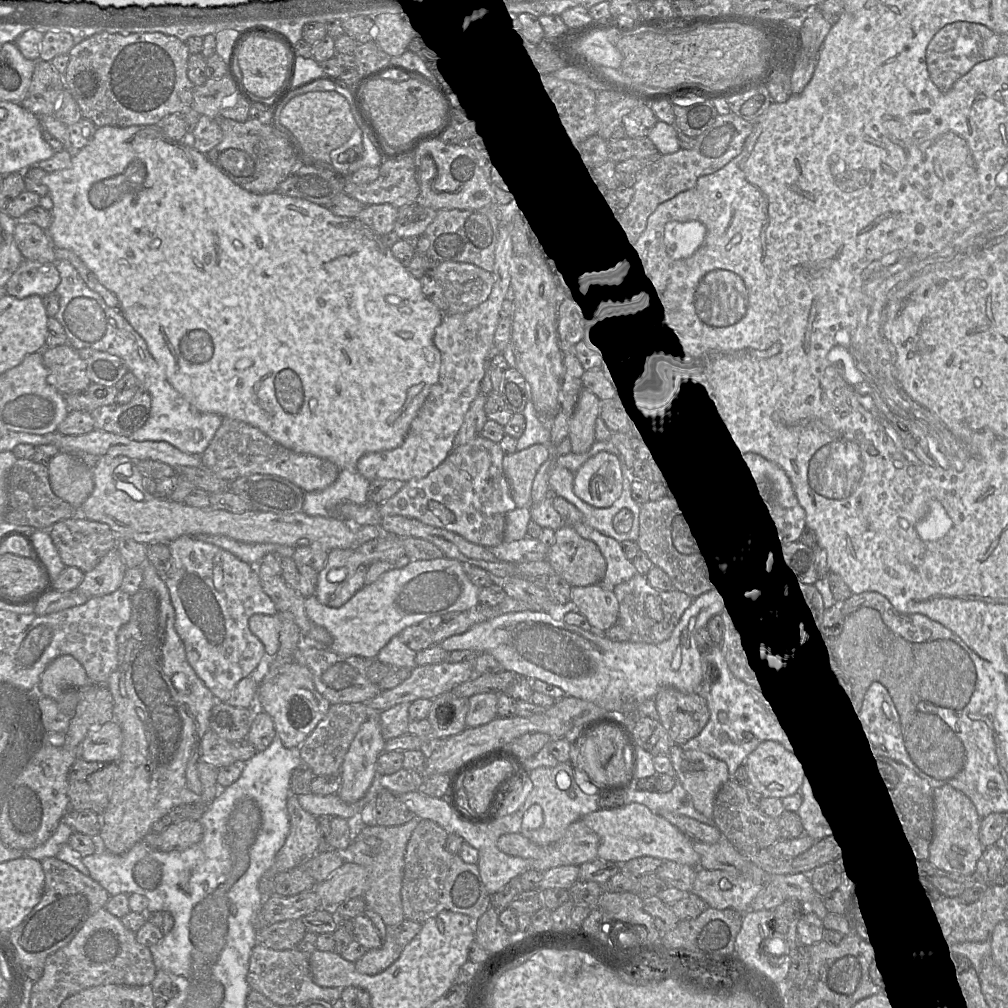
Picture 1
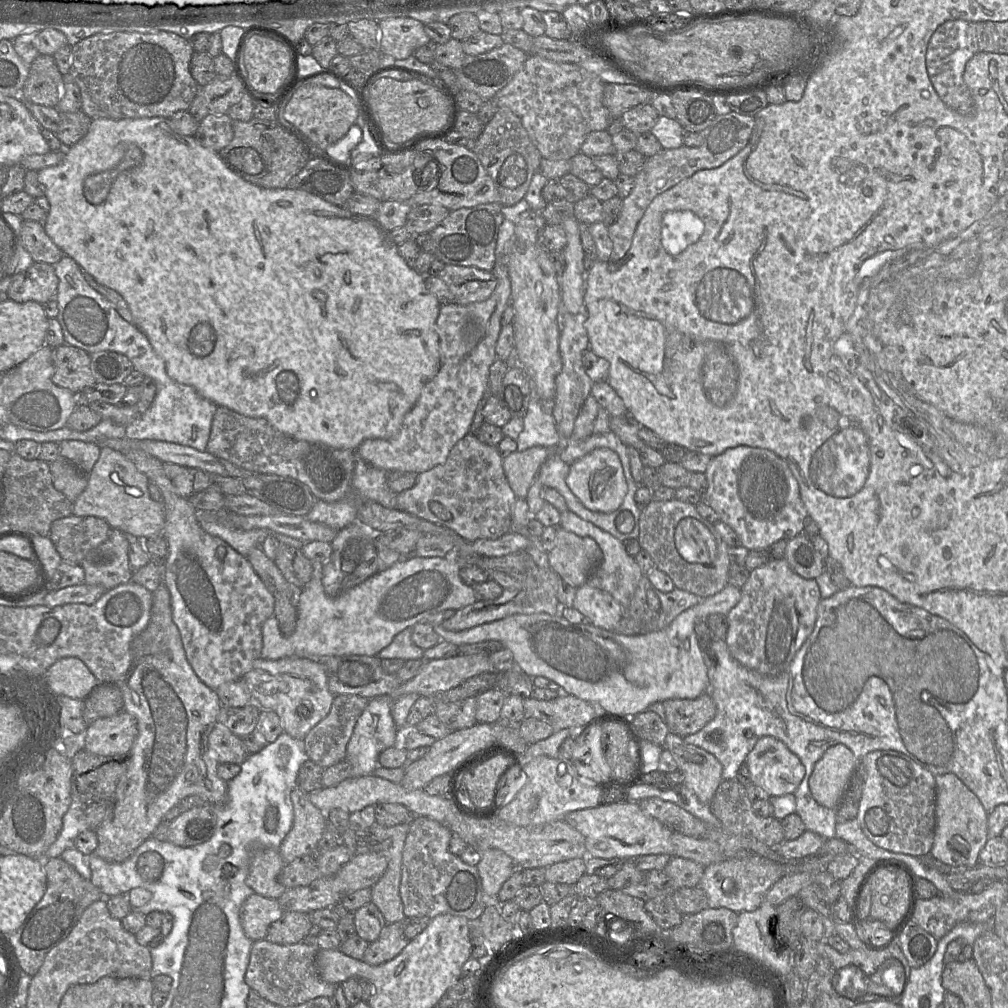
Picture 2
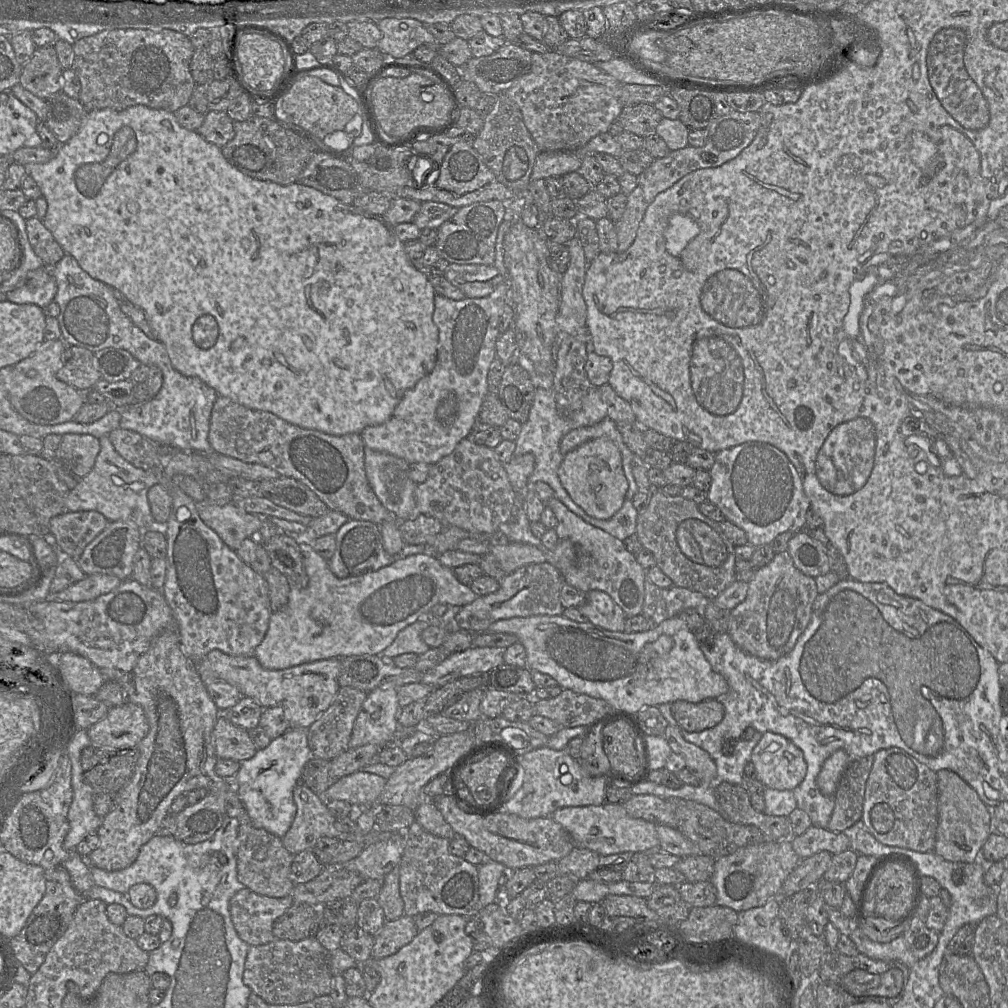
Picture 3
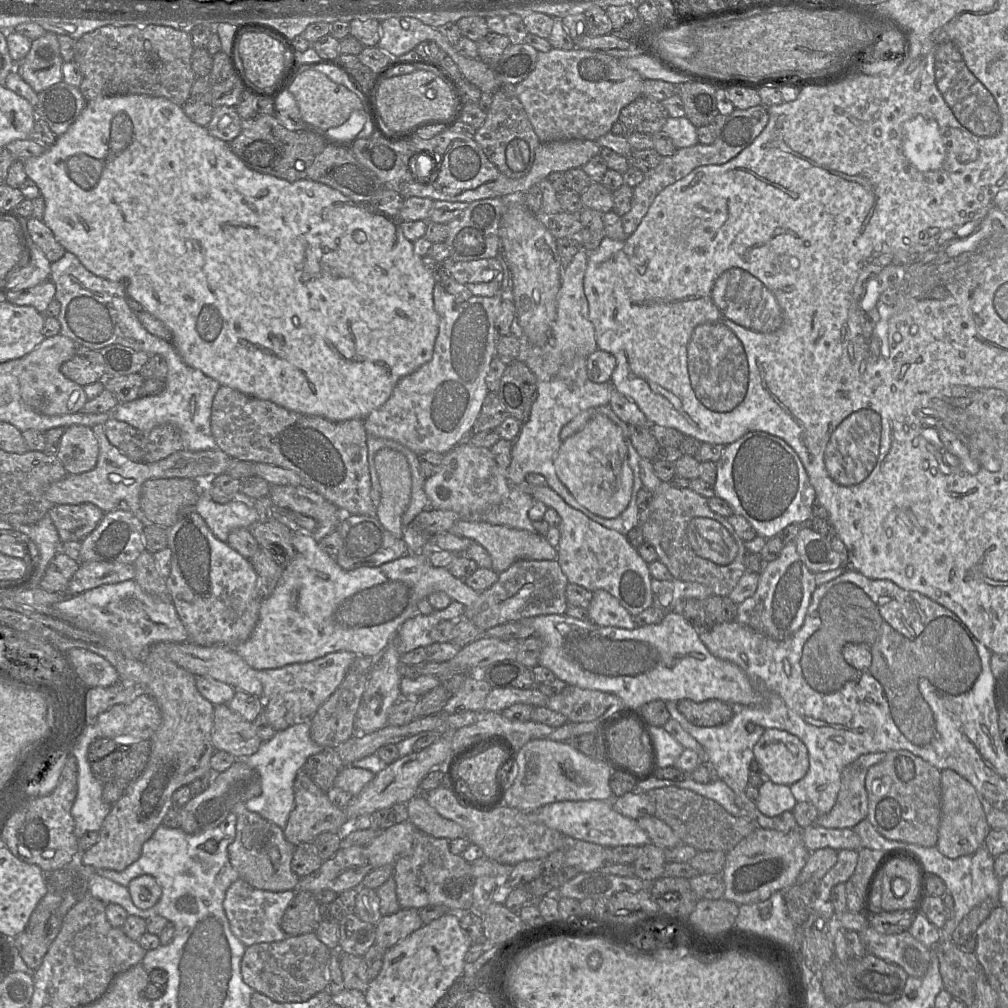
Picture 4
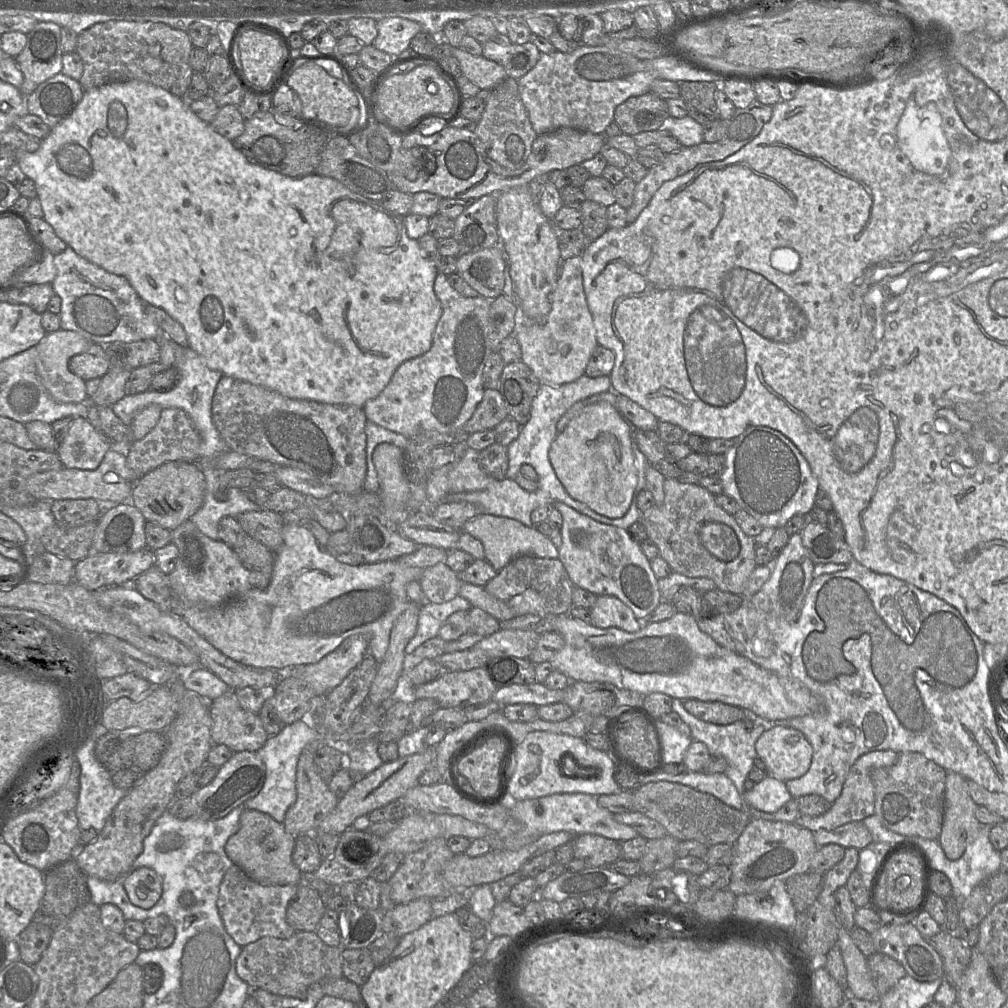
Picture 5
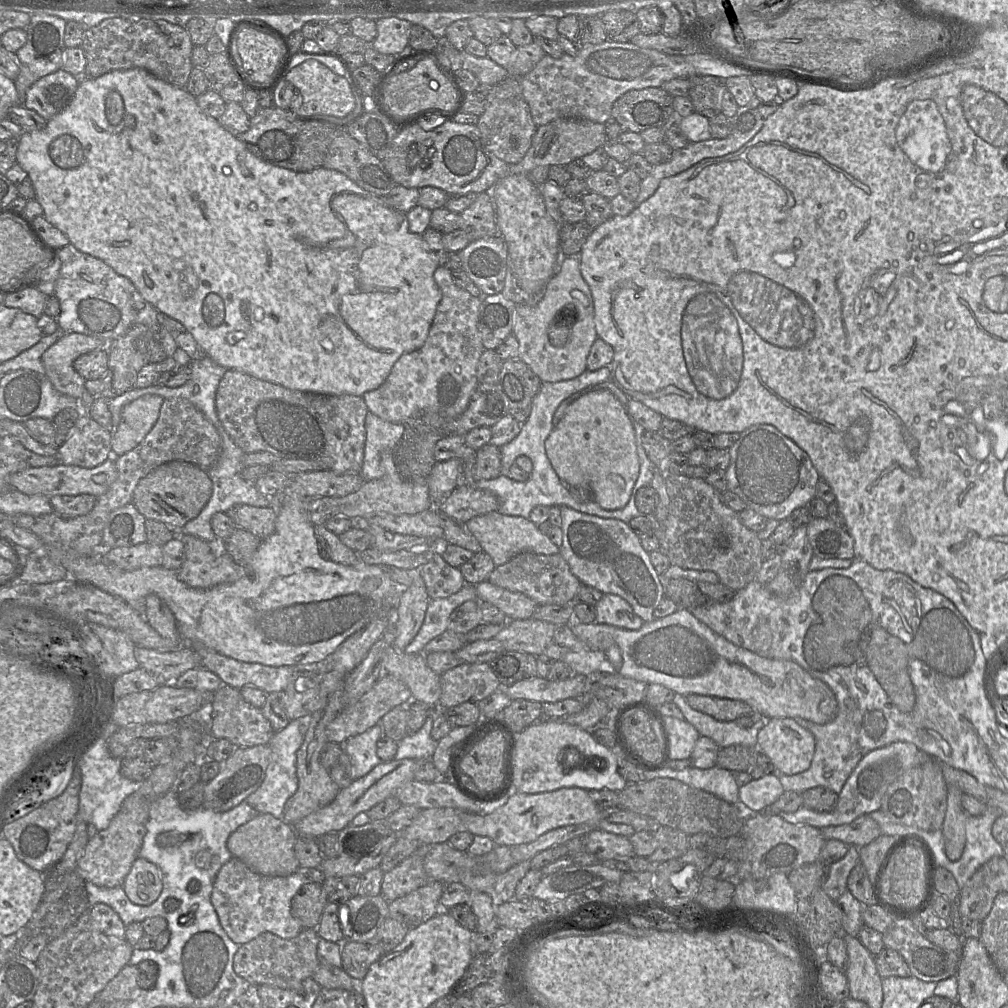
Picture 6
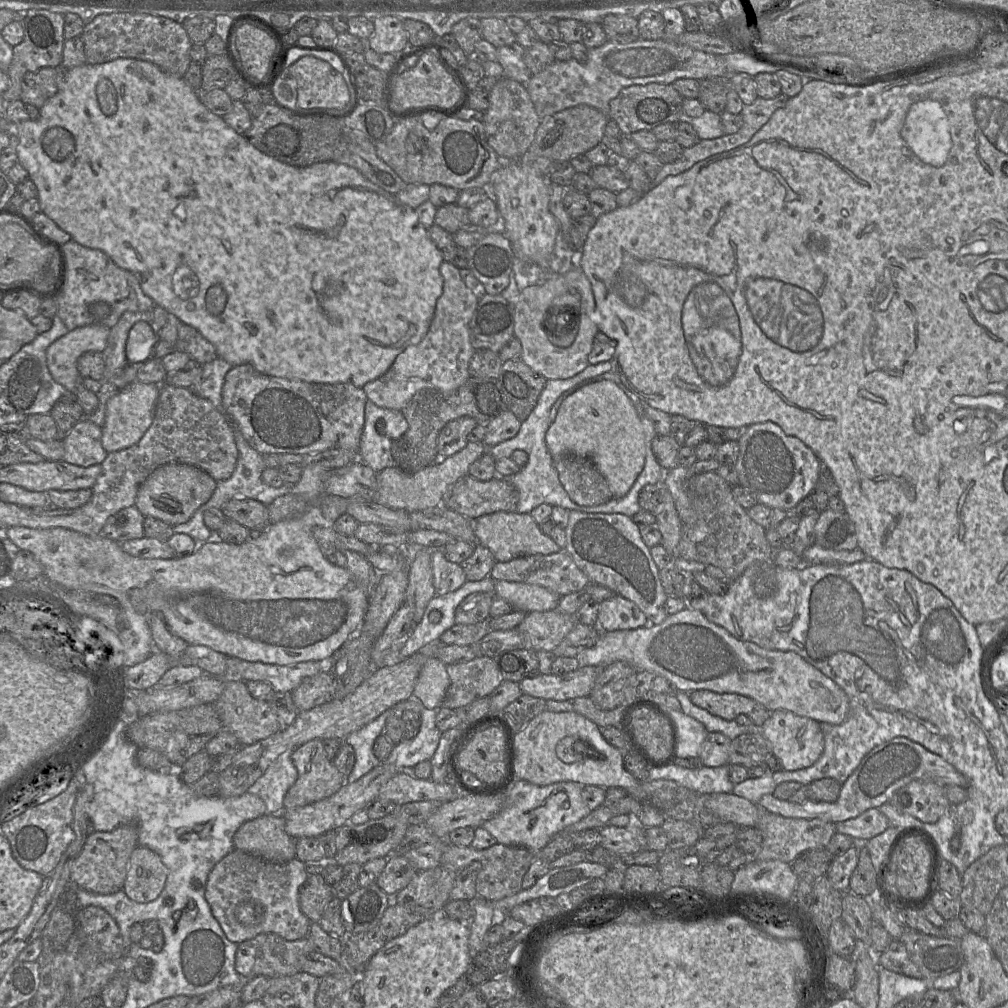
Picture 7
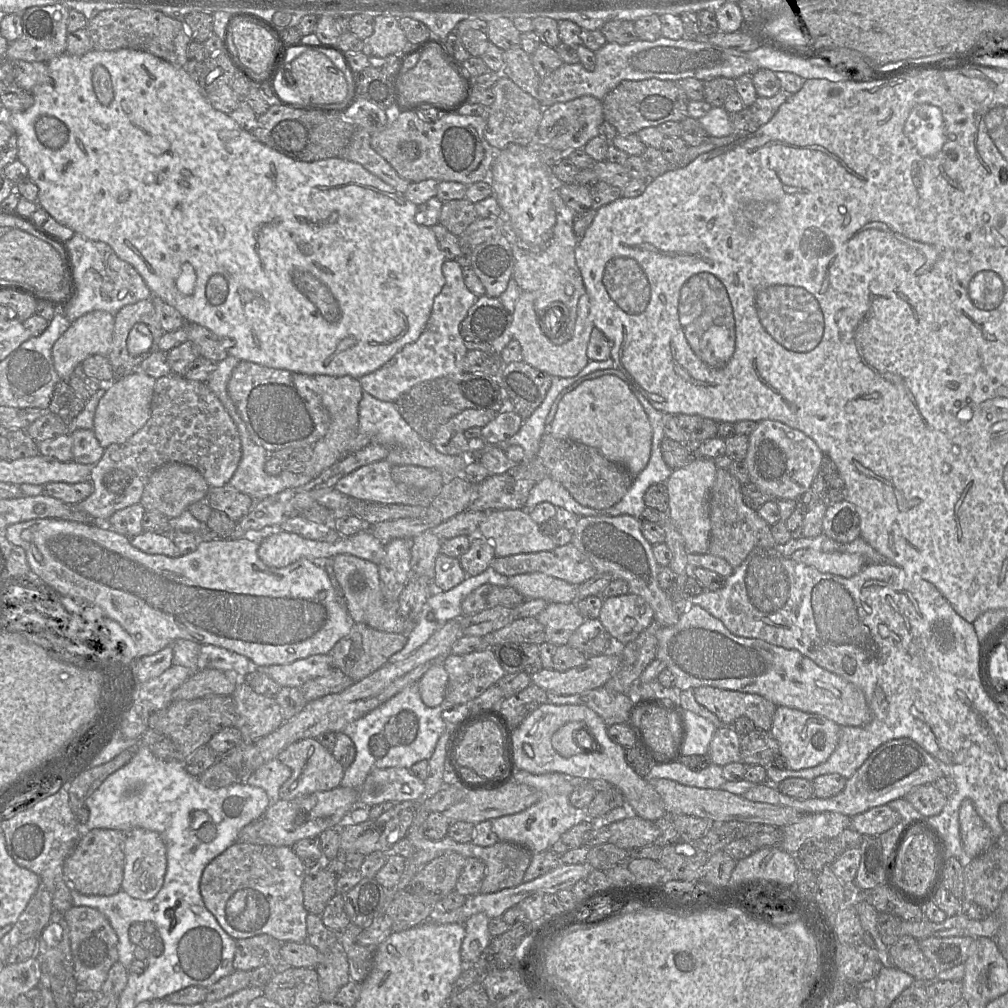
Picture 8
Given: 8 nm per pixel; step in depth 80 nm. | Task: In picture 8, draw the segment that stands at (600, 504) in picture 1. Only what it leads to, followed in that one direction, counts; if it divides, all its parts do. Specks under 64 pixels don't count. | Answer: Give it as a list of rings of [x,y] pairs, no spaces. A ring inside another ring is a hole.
[[[611,374],[584,380],[560,400],[548,432],[597,449],[607,460],[636,477],[647,465],[652,444],[648,416],[628,383]]]

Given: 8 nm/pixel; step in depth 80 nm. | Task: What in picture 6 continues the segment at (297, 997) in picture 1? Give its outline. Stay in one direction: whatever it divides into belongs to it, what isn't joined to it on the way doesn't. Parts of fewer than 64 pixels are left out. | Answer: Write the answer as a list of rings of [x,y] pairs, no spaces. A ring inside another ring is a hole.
[[[303,929],[295,938],[284,939],[264,932],[251,941],[240,945],[234,955],[235,973],[252,985],[270,985],[287,990],[301,990],[303,980],[311,978],[320,960],[317,946],[320,939],[317,929]]]

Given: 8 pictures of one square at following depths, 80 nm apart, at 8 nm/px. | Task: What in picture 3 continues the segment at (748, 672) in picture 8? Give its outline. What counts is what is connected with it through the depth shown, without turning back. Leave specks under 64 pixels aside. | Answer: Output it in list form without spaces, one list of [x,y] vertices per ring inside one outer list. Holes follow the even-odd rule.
[[[536,615],[498,620],[484,632],[515,635],[525,648],[526,668],[551,676],[562,690],[569,689],[604,700],[611,705],[614,712],[637,716],[638,712],[649,706],[658,707],[679,700],[699,703],[707,699],[718,699],[729,689],[725,678],[715,672],[705,658],[698,640],[686,622],[678,616],[666,619],[647,631],[634,633],[609,631],[589,621],[579,623],[563,615]]]

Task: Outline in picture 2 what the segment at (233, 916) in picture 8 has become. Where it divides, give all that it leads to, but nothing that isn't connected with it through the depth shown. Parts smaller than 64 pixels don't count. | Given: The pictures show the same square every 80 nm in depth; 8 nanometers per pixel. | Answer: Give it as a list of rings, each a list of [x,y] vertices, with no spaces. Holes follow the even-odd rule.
[[[253,893],[244,901],[240,911],[240,921],[245,935],[252,942],[265,939],[269,926],[283,913],[277,899]]]

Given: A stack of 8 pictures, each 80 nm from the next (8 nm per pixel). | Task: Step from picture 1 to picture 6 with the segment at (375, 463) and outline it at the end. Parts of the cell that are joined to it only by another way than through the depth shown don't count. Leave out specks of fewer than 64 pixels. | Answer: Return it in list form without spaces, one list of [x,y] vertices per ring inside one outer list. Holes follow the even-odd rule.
[[[439,266],[435,270],[434,279],[441,289],[442,299],[425,343],[421,348],[401,355],[382,385],[362,395],[368,411],[385,421],[403,423],[419,410],[430,410],[445,418],[455,418],[466,410],[479,384],[476,377],[477,364],[485,350],[478,331],[482,297],[475,297],[458,287],[453,281],[451,270],[444,266]]]

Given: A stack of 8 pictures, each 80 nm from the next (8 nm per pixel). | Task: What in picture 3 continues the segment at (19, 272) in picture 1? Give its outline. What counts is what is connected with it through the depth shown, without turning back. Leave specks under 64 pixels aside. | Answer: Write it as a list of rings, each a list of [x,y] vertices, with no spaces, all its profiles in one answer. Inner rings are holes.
[[[42,266],[29,271],[22,285],[6,293],[7,300],[45,308],[57,293],[57,283],[50,270],[51,268]]]

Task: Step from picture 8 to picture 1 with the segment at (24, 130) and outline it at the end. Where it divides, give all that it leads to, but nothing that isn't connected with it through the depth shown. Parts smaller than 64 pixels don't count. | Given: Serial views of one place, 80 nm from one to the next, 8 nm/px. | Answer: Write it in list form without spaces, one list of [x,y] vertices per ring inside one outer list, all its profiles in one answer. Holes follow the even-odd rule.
[[[156,125],[131,126],[126,128],[101,127],[97,128],[91,141],[78,152],[73,152],[71,166],[67,169],[46,174],[43,183],[48,187],[48,196],[51,197],[53,208],[52,221],[46,230],[51,243],[56,248],[70,250],[75,253],[86,267],[94,274],[99,283],[116,295],[123,317],[132,328],[145,340],[153,358],[163,367],[166,378],[172,387],[179,392],[197,411],[202,413],[217,413],[222,417],[229,417],[243,421],[260,429],[278,444],[293,452],[325,458],[333,462],[340,470],[356,468],[360,457],[371,452],[382,452],[399,447],[410,428],[412,420],[422,407],[430,388],[438,381],[441,354],[433,342],[434,331],[440,324],[443,312],[438,309],[422,292],[420,280],[413,277],[406,267],[396,259],[380,235],[374,232],[359,219],[334,215],[327,207],[315,204],[305,199],[284,196],[276,192],[269,194],[254,194],[236,185],[215,165],[209,162],[206,156],[197,151],[187,141],[174,141],[168,138]]]

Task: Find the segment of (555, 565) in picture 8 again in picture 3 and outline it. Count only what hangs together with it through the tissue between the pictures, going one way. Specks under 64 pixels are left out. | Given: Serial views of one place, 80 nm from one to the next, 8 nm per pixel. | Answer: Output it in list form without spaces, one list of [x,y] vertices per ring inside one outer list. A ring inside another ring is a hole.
[[[545,561],[522,566],[508,573],[499,589],[491,594],[477,596],[470,604],[462,606],[454,619],[457,628],[481,633],[498,620],[536,615],[562,615],[564,607],[560,601],[560,591],[565,583],[564,577],[552,564]]]

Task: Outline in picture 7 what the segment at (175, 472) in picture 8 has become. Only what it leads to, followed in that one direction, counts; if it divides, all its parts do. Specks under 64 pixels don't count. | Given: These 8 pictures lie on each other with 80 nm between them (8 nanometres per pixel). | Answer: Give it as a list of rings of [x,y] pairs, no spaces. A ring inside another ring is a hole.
[[[167,463],[156,468],[140,485],[135,505],[144,516],[175,526],[187,522],[211,498],[216,483],[208,473],[193,465]]]

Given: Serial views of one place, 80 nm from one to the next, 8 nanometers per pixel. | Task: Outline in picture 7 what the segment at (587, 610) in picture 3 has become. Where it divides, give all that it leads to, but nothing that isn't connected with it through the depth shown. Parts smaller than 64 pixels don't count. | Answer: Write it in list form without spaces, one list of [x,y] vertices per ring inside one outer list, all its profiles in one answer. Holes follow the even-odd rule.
[[[618,594],[600,603],[597,619],[600,631],[630,630],[647,625],[648,619],[639,607]]]

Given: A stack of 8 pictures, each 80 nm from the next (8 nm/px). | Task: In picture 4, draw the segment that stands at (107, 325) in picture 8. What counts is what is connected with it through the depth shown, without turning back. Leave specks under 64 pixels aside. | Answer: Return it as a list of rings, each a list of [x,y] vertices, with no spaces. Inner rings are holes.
[[[59,333],[45,338],[23,357],[23,370],[19,376],[20,393],[24,403],[36,413],[61,416],[80,412],[84,408],[88,401],[84,388],[61,372],[61,366],[74,356],[77,347],[73,340]]]

